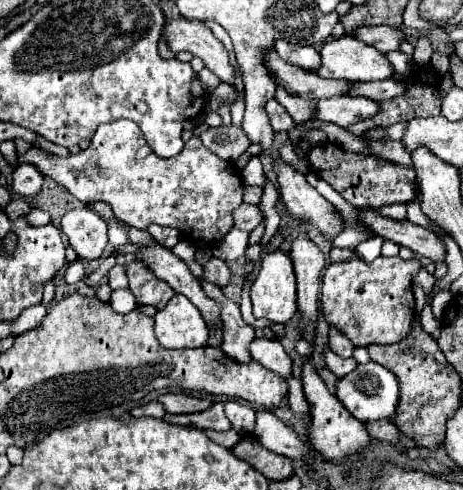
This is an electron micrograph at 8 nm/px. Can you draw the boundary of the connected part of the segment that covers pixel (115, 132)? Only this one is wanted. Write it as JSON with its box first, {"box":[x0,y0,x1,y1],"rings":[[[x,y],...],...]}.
{"box":[18,119,244,245],"rings":[[[126,119],[100,125],[90,147],[78,155],[48,157],[38,147],[30,147],[18,163],[36,165],[42,175],[62,183],[84,203],[108,203],[114,215],[132,227],[174,227],[196,245],[214,245],[234,229],[234,209],[242,203],[244,191],[236,165],[208,151],[200,137],[192,137],[178,155],[162,159],[148,147],[142,131]]]}

